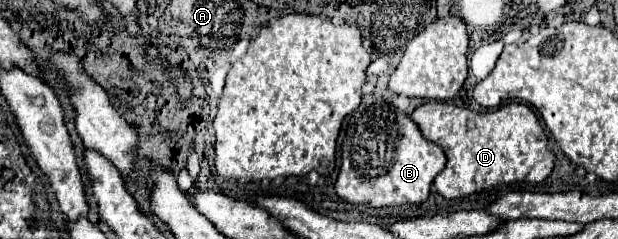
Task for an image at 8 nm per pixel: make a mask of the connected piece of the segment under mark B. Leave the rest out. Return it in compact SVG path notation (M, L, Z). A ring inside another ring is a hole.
M365 92L359 108L347 116L335 192L341 200L369 204L373 208L419 204L427 200L431 182L439 170L445 168L445 162L443 150L435 142L423 138L417 124L405 112L387 104L383 108L383 94ZM393 136L399 136L395 152Z

